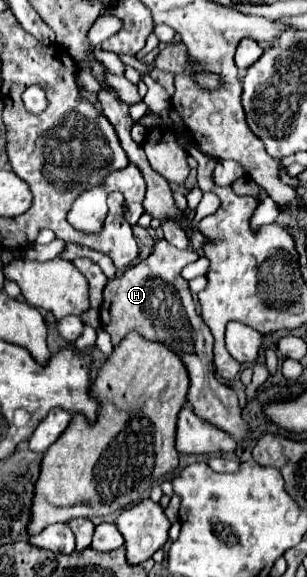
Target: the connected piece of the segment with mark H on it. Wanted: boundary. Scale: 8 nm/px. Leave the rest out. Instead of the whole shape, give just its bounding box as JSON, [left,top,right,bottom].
[100,239,250,441]

